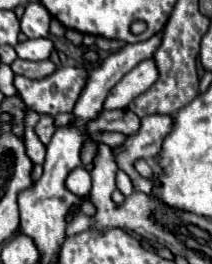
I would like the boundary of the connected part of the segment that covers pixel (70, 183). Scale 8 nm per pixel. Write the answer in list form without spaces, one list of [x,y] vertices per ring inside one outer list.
[[[77,167],[73,169],[67,179],[65,179],[65,187],[73,193],[73,195],[79,195],[79,197],[85,197],[89,191],[91,191],[91,175],[85,167]]]

